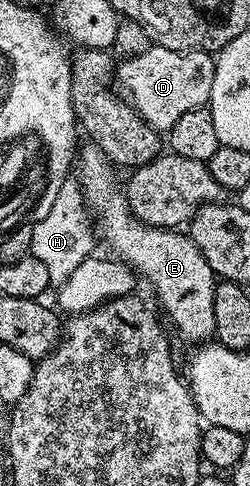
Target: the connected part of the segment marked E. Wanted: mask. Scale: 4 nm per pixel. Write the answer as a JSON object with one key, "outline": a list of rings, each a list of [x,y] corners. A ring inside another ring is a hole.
{"outline":[[[96,147],[82,148],[79,153],[80,182],[90,198],[97,197],[101,210],[95,213],[95,225],[99,237],[109,244],[114,258],[130,267],[142,269],[153,284],[153,293],[165,308],[173,325],[189,341],[205,343],[215,331],[215,287],[218,278],[211,271],[207,259],[195,247],[195,243],[184,232],[177,229],[160,229],[138,220],[120,192],[113,193],[113,181],[105,174],[107,158]]]}

